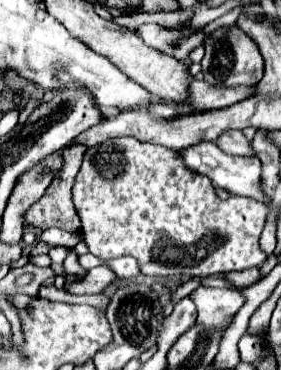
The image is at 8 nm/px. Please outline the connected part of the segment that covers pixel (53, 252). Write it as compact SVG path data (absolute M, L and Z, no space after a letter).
M52 247L50 249L50 257L52 257L52 269L56 271L56 275L64 275L64 269L62 269L62 261L68 257L70 249L68 247Z

